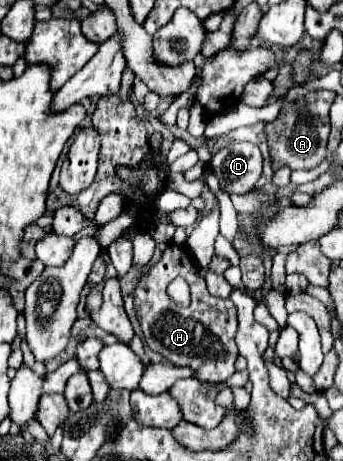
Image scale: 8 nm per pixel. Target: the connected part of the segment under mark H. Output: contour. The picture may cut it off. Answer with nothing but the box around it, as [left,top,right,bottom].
[134,244,238,384]

